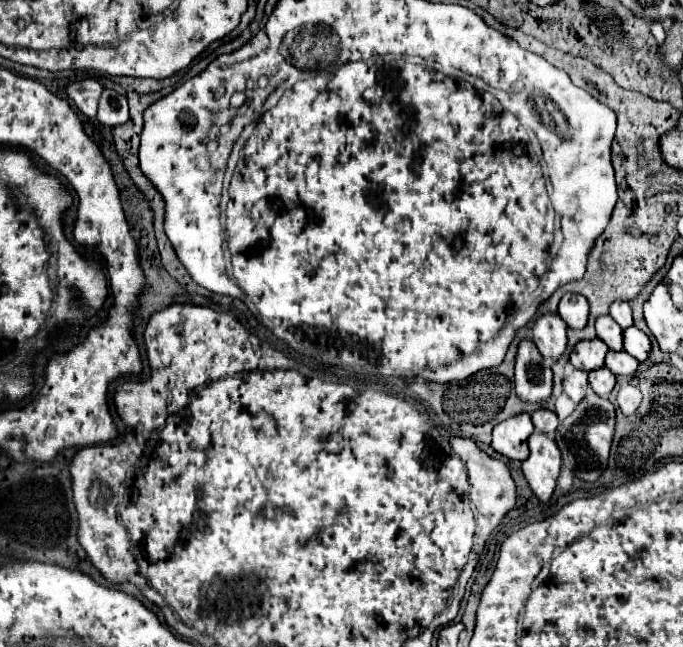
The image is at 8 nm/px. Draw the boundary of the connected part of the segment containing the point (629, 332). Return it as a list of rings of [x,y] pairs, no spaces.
[[[630,325],[624,329],[624,351],[628,351],[638,361],[644,361],[650,353],[650,339],[644,331]]]

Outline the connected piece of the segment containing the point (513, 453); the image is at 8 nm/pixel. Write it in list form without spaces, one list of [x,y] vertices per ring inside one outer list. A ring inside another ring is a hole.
[[[528,413],[514,415],[492,431],[492,447],[508,459],[524,461],[528,457],[528,435],[534,431],[532,417]]]

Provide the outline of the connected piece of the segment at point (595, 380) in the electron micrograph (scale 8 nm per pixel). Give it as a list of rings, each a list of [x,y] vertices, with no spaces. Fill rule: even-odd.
[[[600,367],[600,369],[592,371],[592,373],[588,373],[588,381],[590,381],[592,389],[594,389],[600,397],[602,397],[602,395],[608,395],[608,393],[614,389],[614,383],[616,383],[614,373],[608,371],[606,367]]]

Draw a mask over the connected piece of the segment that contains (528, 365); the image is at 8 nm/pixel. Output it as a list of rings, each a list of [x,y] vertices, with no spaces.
[[[524,339],[518,345],[514,385],[520,399],[530,403],[544,403],[552,393],[550,363],[540,355],[530,339]]]

